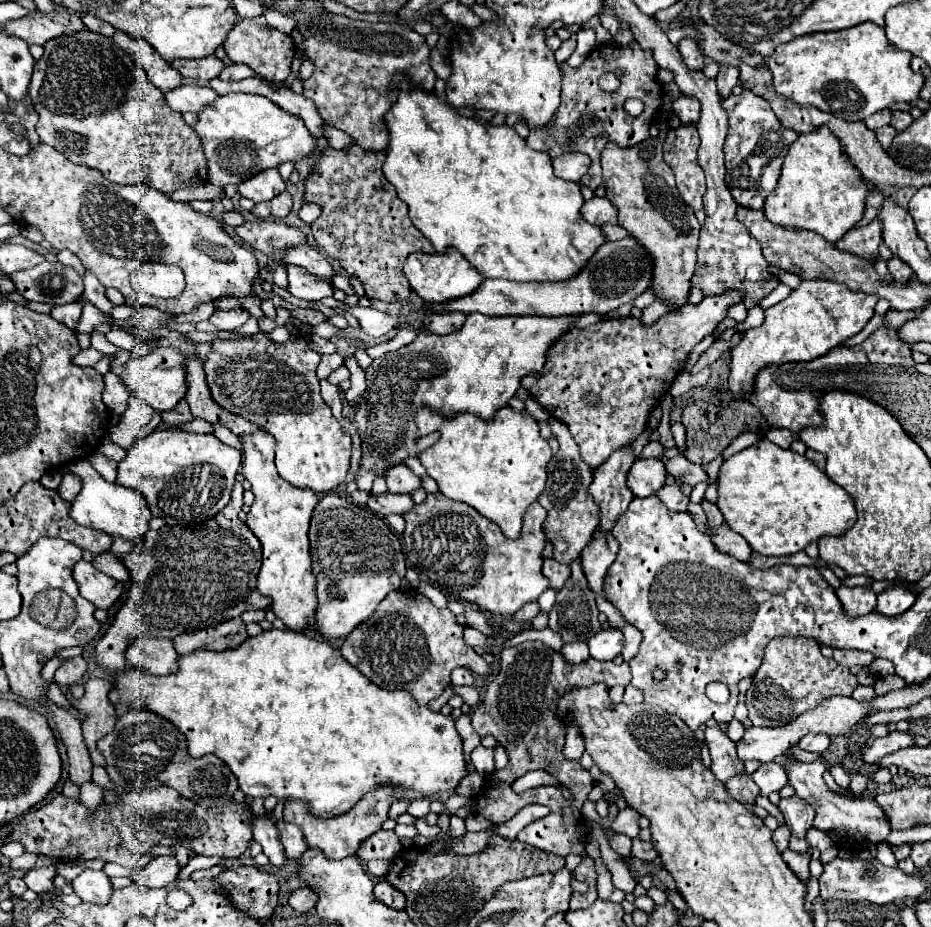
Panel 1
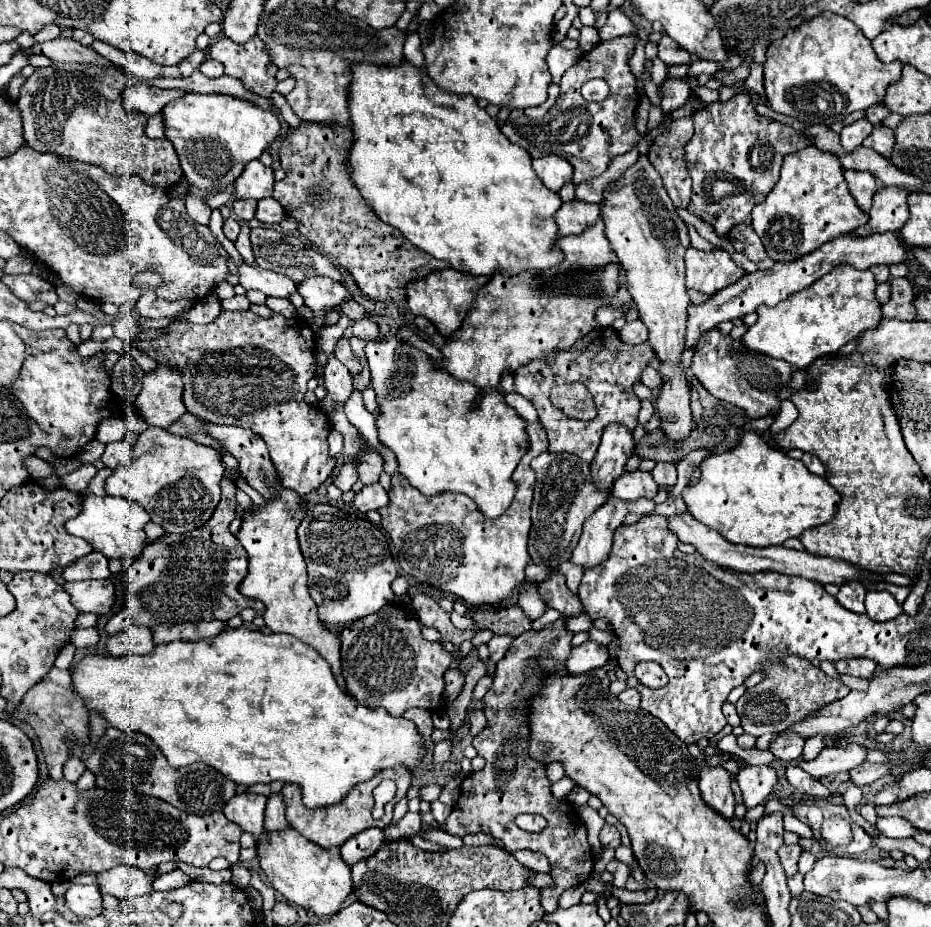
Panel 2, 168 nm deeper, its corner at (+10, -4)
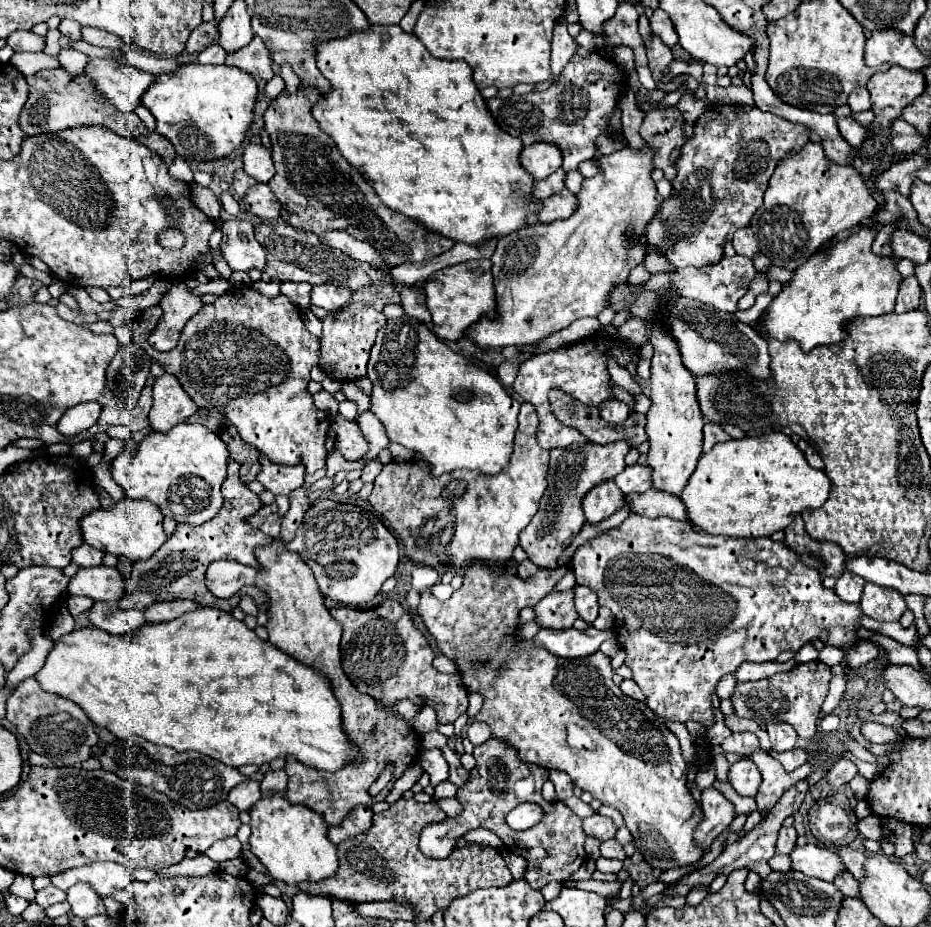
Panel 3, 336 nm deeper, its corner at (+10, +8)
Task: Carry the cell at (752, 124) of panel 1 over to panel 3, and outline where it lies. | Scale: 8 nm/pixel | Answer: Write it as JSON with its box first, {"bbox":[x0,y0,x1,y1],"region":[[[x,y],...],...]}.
{"bbox":[646,104,810,268],"region":[[[716,104],[708,108],[696,122],[694,134],[688,142],[680,148],[680,156],[676,160],[678,176],[672,182],[674,194],[660,204],[658,214],[652,218],[646,230],[646,238],[650,240],[648,246],[658,246],[662,254],[676,266],[696,266],[702,268],[706,264],[716,264],[722,258],[724,244],[732,240],[736,228],[748,226],[752,214],[762,206],[762,196],[768,188],[768,180],[774,174],[776,162],[788,156],[792,150],[800,150],[810,140],[806,128],[800,124],[782,120],[772,112],[762,112],[756,106],[744,104]]]}

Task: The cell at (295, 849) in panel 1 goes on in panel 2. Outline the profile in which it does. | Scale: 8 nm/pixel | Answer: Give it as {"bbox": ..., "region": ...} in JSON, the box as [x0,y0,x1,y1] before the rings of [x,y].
{"bbox":[264,794,288,830],"region":[[[270,794],[264,810],[264,828],[266,830],[284,830],[288,826],[286,806],[282,794]]]}

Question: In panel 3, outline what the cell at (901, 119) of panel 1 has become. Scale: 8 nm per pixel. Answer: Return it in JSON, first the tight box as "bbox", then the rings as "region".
{"bbox":[848,88,872,112],"region":[[[856,88],[850,98],[848,98],[848,106],[852,108],[852,112],[862,112],[862,110],[870,110],[872,108],[872,100],[866,88]]]}

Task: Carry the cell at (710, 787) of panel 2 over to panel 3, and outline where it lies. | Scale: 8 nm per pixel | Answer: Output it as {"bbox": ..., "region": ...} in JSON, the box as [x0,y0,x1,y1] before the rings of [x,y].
{"bbox":[694,786,736,850],"region":[[[708,786],[702,790],[702,810],[704,810],[704,822],[696,828],[694,832],[694,840],[708,850],[710,844],[714,842],[714,838],[730,826],[730,822],[734,820],[736,812],[734,812],[734,804],[714,786]]]}

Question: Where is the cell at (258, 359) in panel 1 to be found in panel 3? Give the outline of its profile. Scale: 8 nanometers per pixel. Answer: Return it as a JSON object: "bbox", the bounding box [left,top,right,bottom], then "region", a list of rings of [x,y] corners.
{"bbox":[132,288,330,474],"region":[[[240,288],[238,292],[226,292],[216,302],[206,304],[194,318],[186,322],[180,334],[180,342],[170,352],[158,352],[148,344],[150,330],[162,318],[162,308],[152,306],[138,314],[132,322],[132,342],[148,352],[150,358],[160,362],[166,372],[174,374],[186,394],[200,408],[208,408],[224,414],[238,428],[244,442],[264,452],[276,464],[302,464],[306,474],[314,474],[326,464],[326,434],[330,430],[330,416],[314,406],[312,394],[306,386],[310,382],[310,370],[318,366],[320,340],[310,334],[302,322],[300,310],[282,294],[266,298],[252,288]]]}

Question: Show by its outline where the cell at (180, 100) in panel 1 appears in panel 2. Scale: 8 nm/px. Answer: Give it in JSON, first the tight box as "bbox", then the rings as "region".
{"bbox":[124,82,184,116],"region":[[[132,82],[124,90],[124,108],[142,116],[158,114],[170,100],[184,96],[182,90],[160,90],[146,82]]]}

